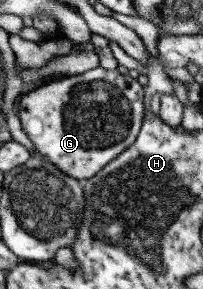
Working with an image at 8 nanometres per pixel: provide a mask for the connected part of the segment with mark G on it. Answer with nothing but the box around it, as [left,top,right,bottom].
[16,66,145,179]

